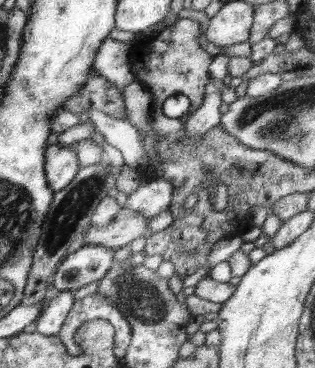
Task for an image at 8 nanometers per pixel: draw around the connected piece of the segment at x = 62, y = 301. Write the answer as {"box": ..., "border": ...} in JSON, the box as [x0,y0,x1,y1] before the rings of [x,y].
{"box":[36,291,75,336],"border":[[[61,291],[57,297],[48,300],[37,318],[36,331],[46,336],[59,335],[59,330],[75,301],[74,291]]]}

